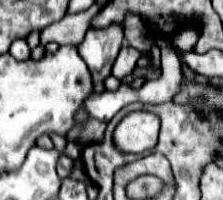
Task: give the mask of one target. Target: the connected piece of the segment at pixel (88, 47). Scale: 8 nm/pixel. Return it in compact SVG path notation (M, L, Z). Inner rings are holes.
M119 23L116 31L112 27L104 29L88 29L84 41L78 47L80 57L86 61L86 65L92 71L96 91L104 91L102 81L110 75L112 63L118 55L124 39L123 24Z

